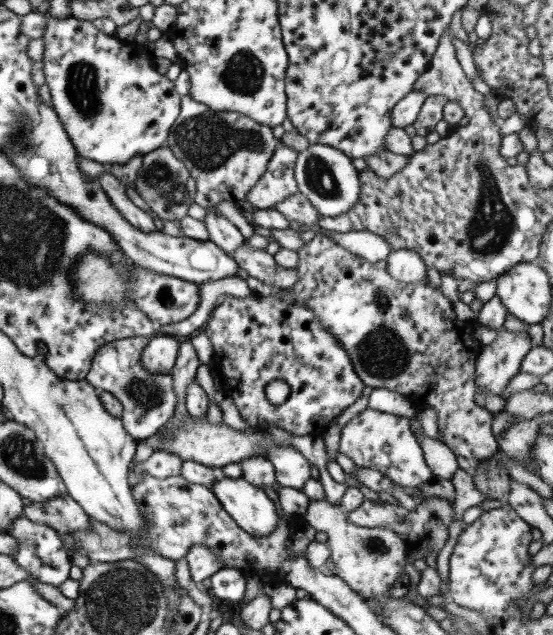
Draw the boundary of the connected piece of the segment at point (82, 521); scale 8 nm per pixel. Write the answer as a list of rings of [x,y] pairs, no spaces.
[[[69,494],[32,502],[22,509],[22,513],[29,521],[44,523],[61,535],[77,530],[90,531],[89,515]]]

